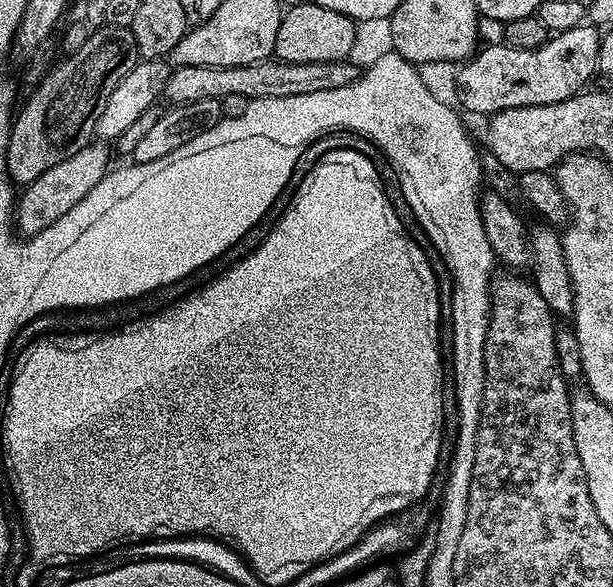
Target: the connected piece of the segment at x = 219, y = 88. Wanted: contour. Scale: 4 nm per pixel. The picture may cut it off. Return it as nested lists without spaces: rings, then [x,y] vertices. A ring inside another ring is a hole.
[[[276,58],[260,60],[259,62],[247,62],[247,66],[235,66],[234,68],[212,68],[211,66],[187,66],[182,64],[174,67],[167,78],[163,96],[170,105],[176,106],[187,102],[199,102],[200,100],[221,100],[227,94],[241,94],[247,101],[259,98],[291,98],[295,94],[316,94],[319,90],[339,90],[339,86],[347,86],[355,82],[359,75],[359,68],[349,60],[339,62],[309,62],[288,64]]]

